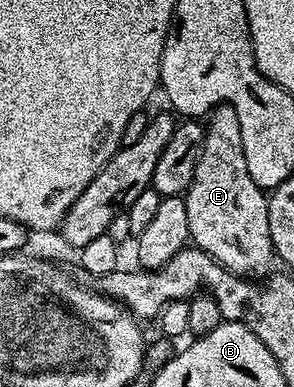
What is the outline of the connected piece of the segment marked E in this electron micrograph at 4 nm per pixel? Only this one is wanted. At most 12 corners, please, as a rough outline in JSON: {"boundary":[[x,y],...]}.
{"boundary":[[231,104],[205,120],[190,243],[231,272],[276,259]]}

